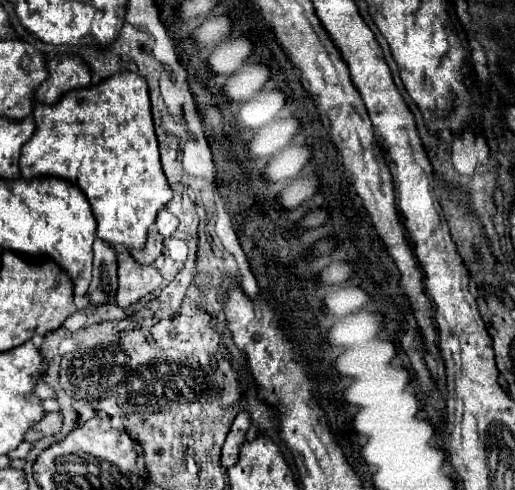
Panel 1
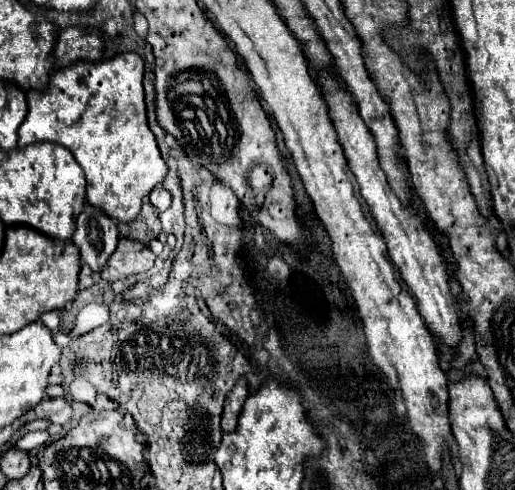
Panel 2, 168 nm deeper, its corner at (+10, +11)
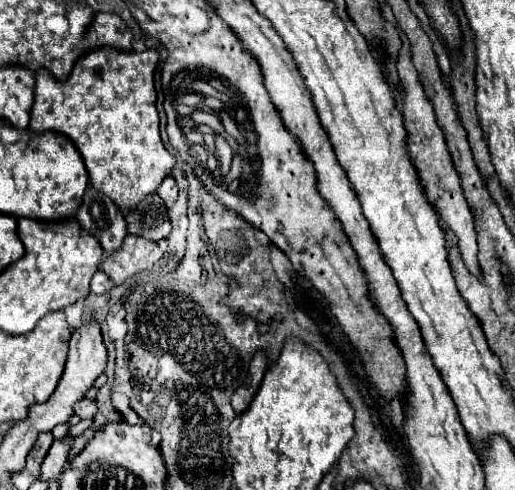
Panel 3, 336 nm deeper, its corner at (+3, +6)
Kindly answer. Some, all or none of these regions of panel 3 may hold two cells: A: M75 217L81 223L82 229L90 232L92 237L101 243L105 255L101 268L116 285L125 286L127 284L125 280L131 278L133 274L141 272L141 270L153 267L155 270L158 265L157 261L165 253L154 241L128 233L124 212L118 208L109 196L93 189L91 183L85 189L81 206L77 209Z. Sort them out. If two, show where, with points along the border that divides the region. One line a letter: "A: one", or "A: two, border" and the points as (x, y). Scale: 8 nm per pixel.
A: two, border (127, 232), (120, 247), (105, 256)

